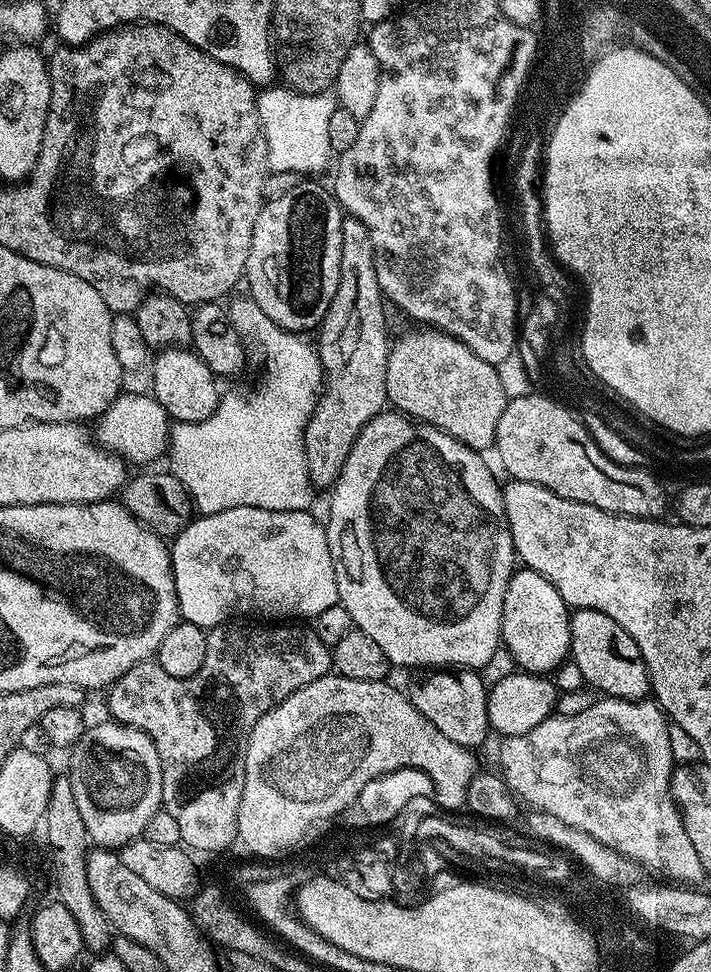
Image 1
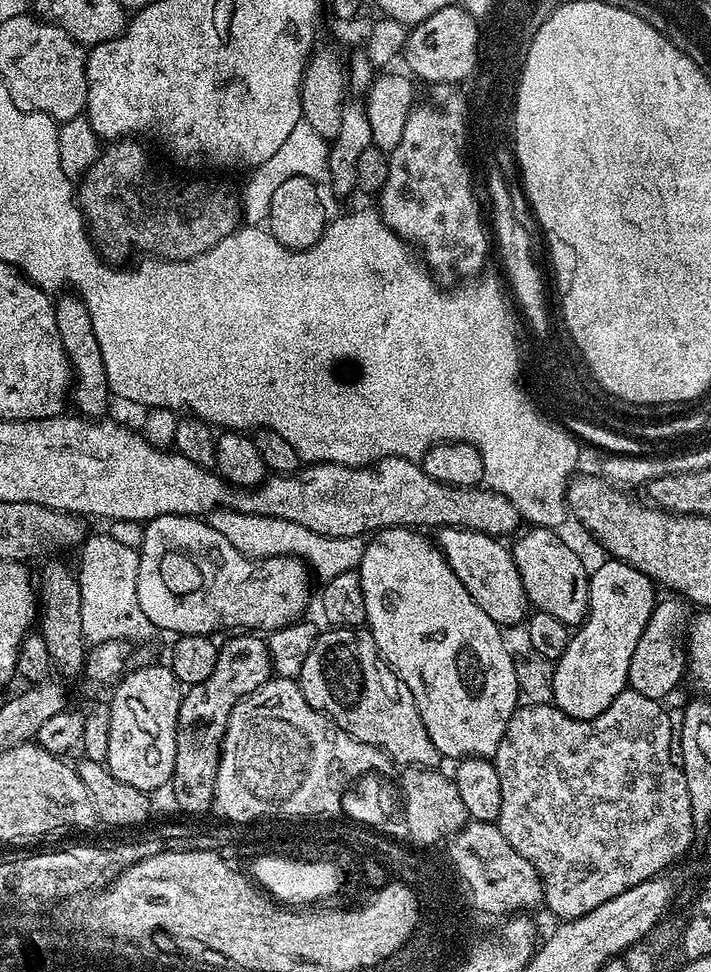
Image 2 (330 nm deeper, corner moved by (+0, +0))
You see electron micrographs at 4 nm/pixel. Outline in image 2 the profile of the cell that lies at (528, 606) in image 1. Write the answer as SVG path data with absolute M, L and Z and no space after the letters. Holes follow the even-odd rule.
M441 527L439 532L440 552L450 570L458 574L458 582L470 590L470 598L474 598L474 602L478 602L478 606L482 606L498 625L516 624L520 619L521 623L529 615L530 605L522 590L522 578L518 578L518 566L514 566L509 545L472 528Z

